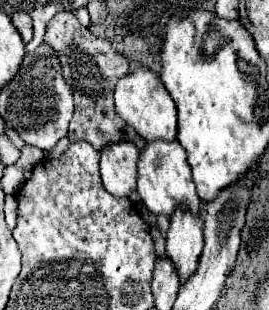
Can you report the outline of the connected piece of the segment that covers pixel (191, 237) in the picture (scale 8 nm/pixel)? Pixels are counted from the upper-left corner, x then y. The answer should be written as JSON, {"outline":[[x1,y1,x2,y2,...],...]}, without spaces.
{"outline":[[178,208,170,220,170,230,166,238,166,254,174,262,180,284,186,284,198,268,198,256,202,254,202,220,194,218,188,210]]}

